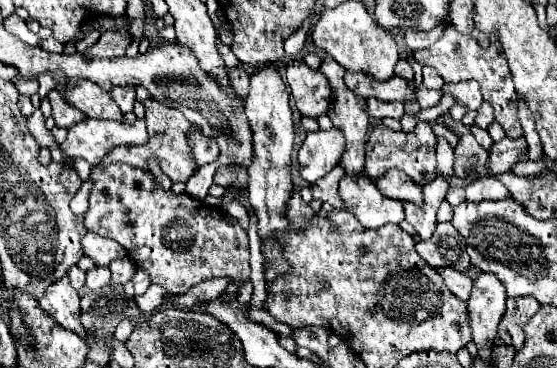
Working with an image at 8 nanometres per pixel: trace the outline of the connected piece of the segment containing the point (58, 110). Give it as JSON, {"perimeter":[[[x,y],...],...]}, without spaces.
{"perimeter":[[[51,90],[49,94],[49,100],[51,100],[51,108],[53,108],[53,118],[55,118],[55,124],[61,124],[63,128],[69,128],[77,122],[83,122],[87,120],[85,114],[81,114],[81,110],[69,106],[67,102],[63,102],[63,98],[59,96],[57,90]]]}

